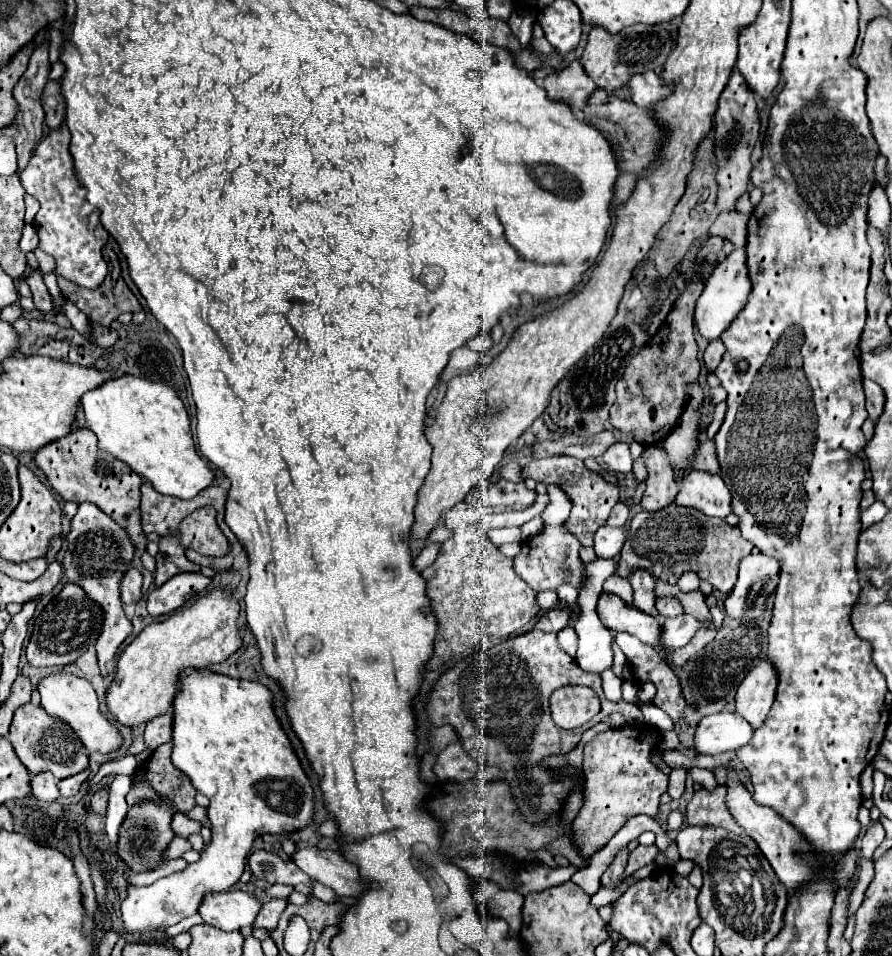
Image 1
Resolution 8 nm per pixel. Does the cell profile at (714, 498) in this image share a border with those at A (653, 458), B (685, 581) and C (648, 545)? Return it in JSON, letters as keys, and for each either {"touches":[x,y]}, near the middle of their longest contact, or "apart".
{"A":{"touches":[678,490]},"B":"apart","C":{"touches":[698,510]}}

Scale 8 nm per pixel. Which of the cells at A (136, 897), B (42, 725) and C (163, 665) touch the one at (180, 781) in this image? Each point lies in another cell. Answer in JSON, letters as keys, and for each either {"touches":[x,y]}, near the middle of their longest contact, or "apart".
{"A":{"touches":[181,770]},"B":"apart","C":"apart"}

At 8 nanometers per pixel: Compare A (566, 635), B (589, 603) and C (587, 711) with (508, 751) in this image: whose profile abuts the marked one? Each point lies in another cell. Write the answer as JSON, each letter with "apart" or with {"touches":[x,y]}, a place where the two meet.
{"A":{"touches":[559,646]},"B":{"touches":[584,670]},"C":{"touches":[587,720]}}

